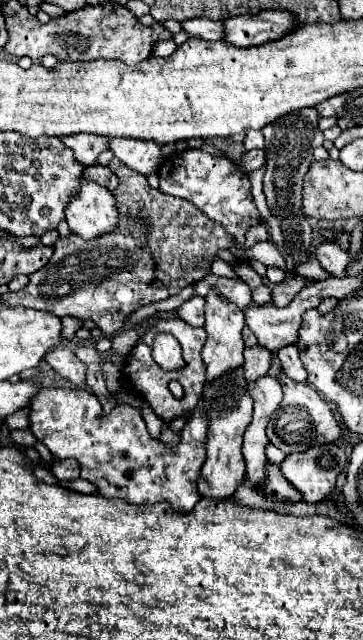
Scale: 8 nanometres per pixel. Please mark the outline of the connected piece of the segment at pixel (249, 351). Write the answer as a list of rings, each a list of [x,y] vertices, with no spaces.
[[[262,345],[244,349],[244,379],[256,381],[268,373],[270,367],[270,351]]]

